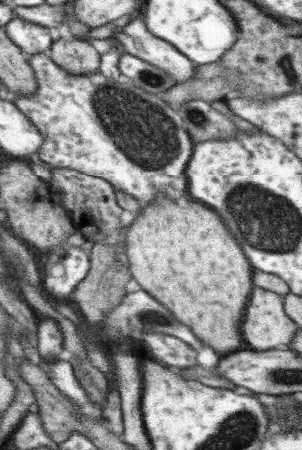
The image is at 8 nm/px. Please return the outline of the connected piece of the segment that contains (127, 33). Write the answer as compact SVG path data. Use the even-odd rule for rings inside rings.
M142 16L119 24L111 37L124 47L126 54L160 68L176 84L190 82L195 76L195 67L191 59L180 54L180 51L172 47L170 43L156 38L148 31Z

